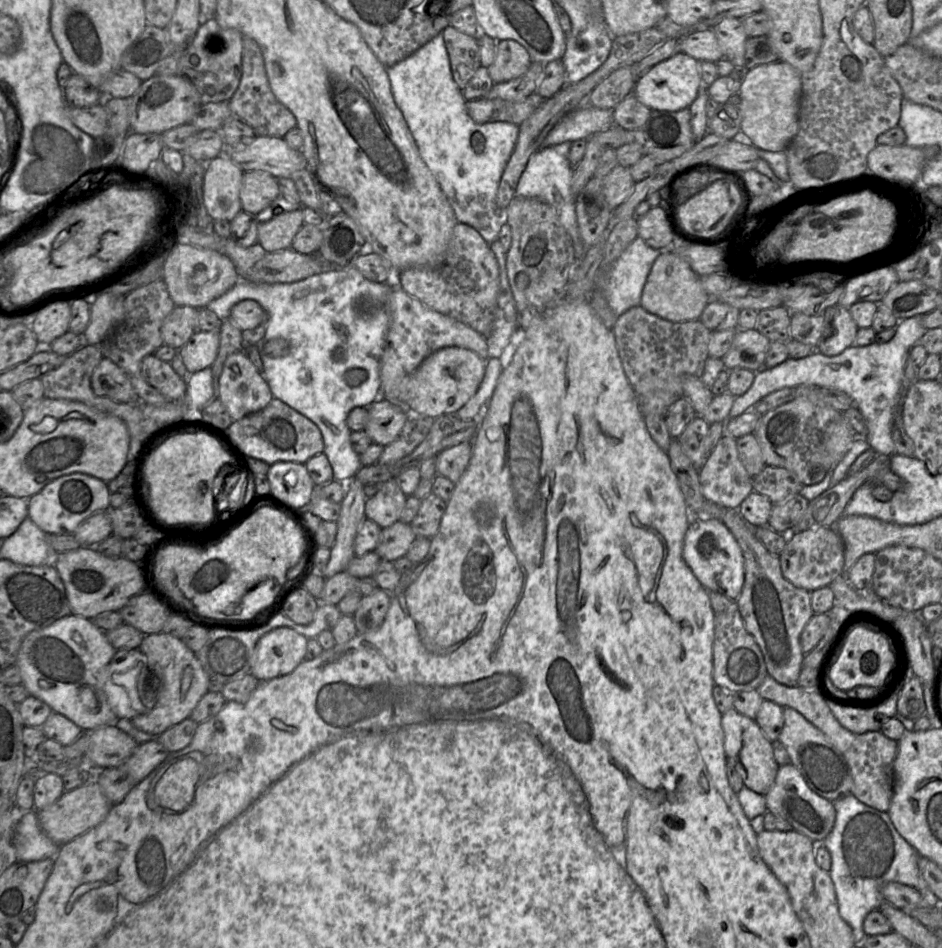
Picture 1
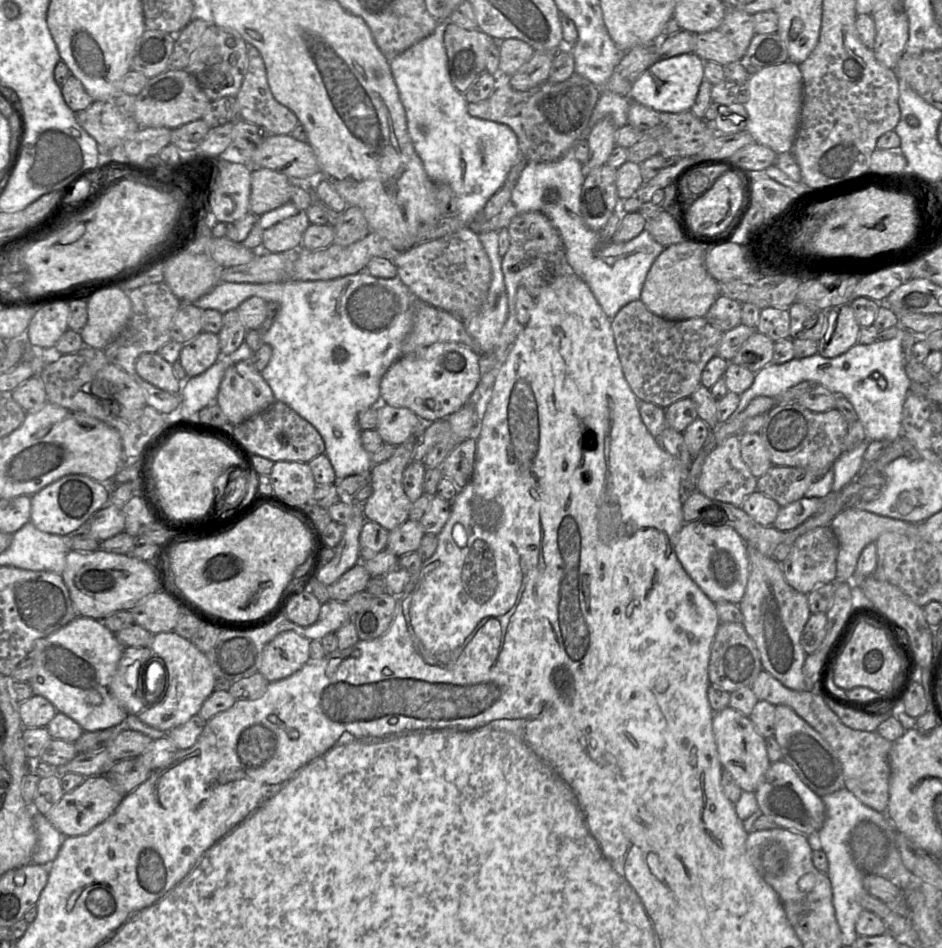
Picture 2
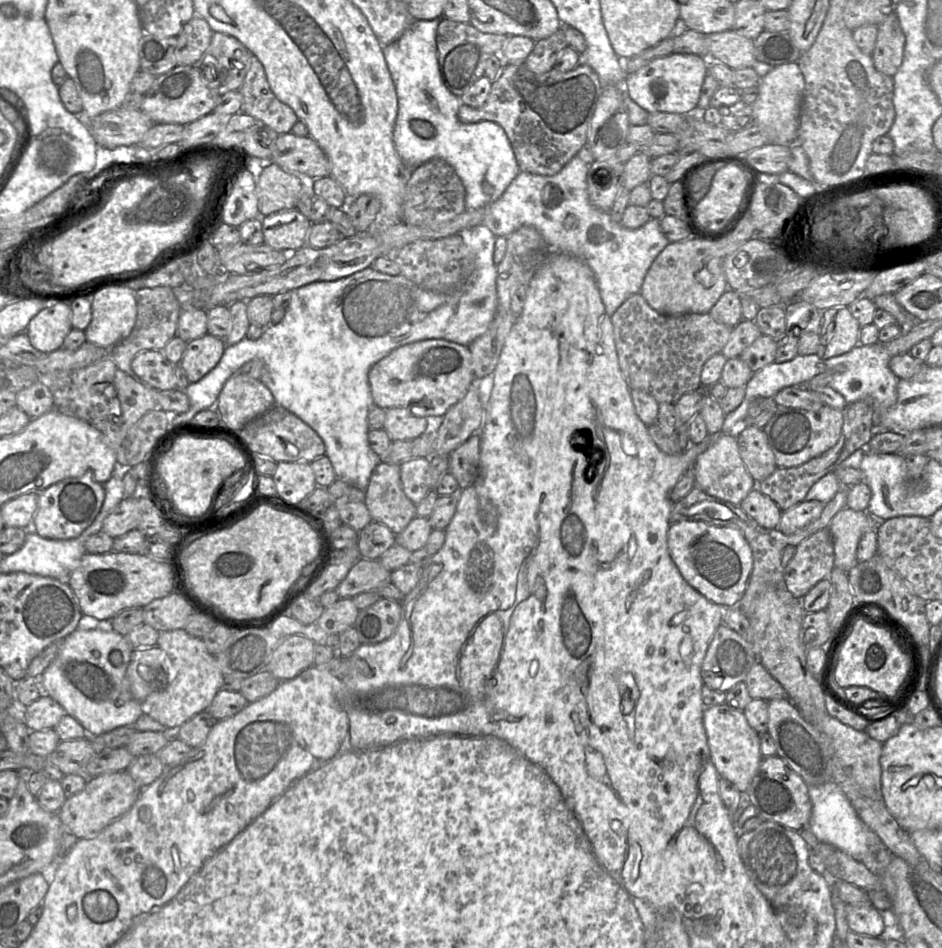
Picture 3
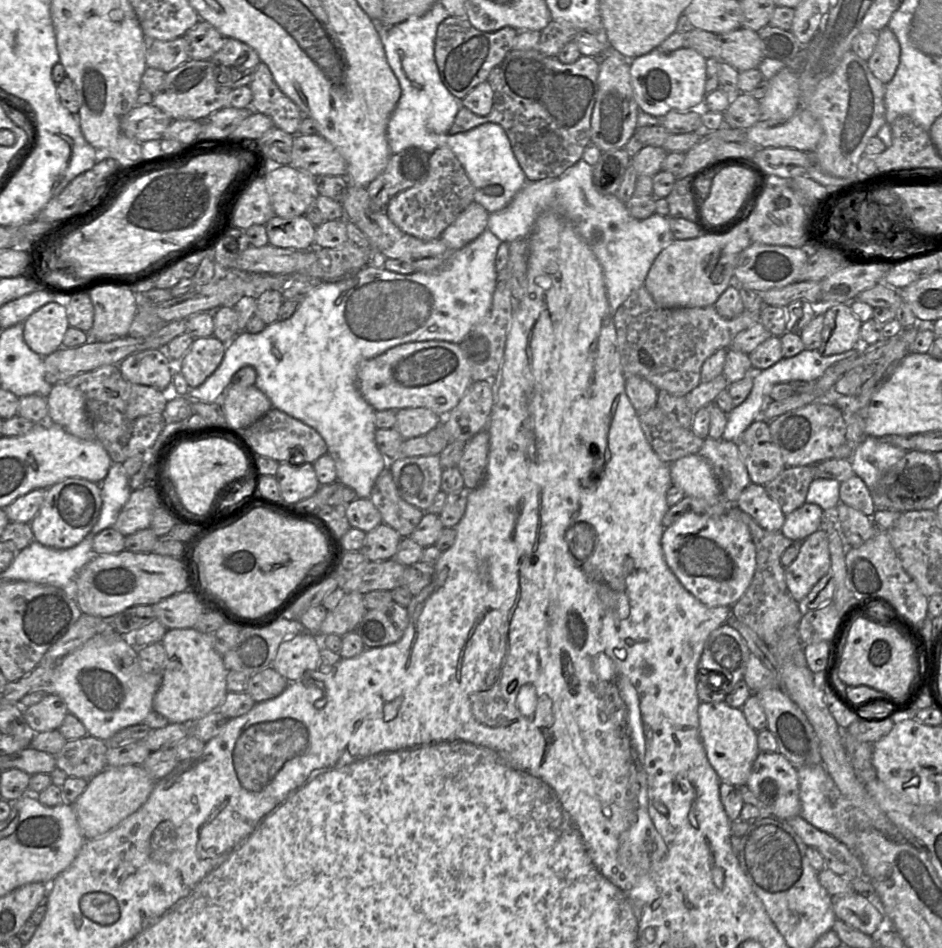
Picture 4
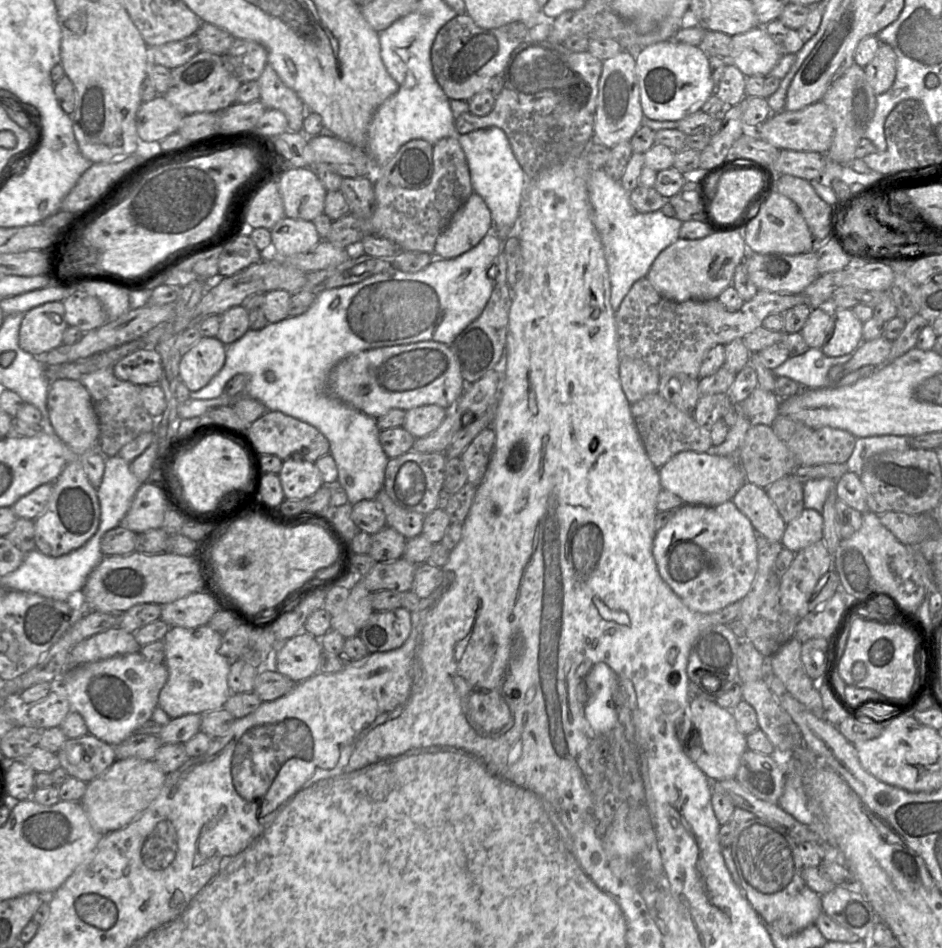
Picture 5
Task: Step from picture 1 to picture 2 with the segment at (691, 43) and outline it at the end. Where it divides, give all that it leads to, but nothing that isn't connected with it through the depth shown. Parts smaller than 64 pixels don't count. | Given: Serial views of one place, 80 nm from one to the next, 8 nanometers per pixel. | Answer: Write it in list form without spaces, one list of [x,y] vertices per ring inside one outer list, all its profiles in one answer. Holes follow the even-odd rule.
[[[719,30],[698,34],[693,53],[705,62],[716,62],[722,66],[742,59],[733,42]]]

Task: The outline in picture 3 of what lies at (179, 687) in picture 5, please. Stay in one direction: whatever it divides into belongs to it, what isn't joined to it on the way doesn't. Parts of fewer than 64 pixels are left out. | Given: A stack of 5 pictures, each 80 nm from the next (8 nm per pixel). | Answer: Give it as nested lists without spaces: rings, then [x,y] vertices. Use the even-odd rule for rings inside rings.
[[[185,629],[159,631],[157,646],[166,653],[166,684],[142,703],[143,713],[164,725],[167,731],[176,731],[209,707],[222,689],[224,675],[203,639],[191,636]]]

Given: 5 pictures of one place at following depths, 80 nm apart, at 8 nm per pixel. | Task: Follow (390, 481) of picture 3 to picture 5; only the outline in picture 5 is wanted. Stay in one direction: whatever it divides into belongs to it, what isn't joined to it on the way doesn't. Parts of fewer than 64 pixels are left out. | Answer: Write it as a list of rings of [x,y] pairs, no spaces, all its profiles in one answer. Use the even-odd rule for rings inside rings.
[[[382,488],[376,498],[386,516],[386,526],[402,534],[407,540],[422,534],[425,515],[396,505]]]

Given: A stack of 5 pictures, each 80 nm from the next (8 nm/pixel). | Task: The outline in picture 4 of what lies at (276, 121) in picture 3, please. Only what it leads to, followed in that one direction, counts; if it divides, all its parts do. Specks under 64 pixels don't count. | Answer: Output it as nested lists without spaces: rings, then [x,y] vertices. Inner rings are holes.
[[[265,63],[258,64],[248,86],[253,95],[250,108],[254,112],[267,115],[274,126],[289,134],[299,134],[301,120],[307,116],[280,90]]]

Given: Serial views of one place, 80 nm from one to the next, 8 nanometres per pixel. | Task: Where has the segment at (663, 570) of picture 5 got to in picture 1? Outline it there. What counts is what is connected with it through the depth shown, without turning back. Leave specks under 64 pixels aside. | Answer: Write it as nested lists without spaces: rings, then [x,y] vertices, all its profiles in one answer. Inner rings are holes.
[[[691,518],[685,533],[682,556],[695,577],[707,591],[737,600],[744,585],[744,556],[741,547],[721,520]]]

